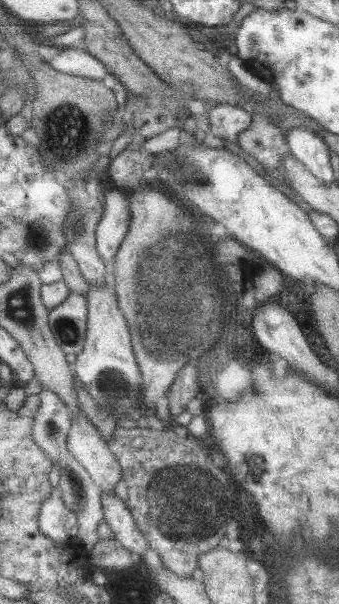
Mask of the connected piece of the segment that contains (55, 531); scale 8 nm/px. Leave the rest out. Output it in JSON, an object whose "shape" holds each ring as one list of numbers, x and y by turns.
{"shape":[[56,487,51,489,50,496,41,504,37,525,39,531,54,542,66,543,77,535,76,515,63,503]]}

